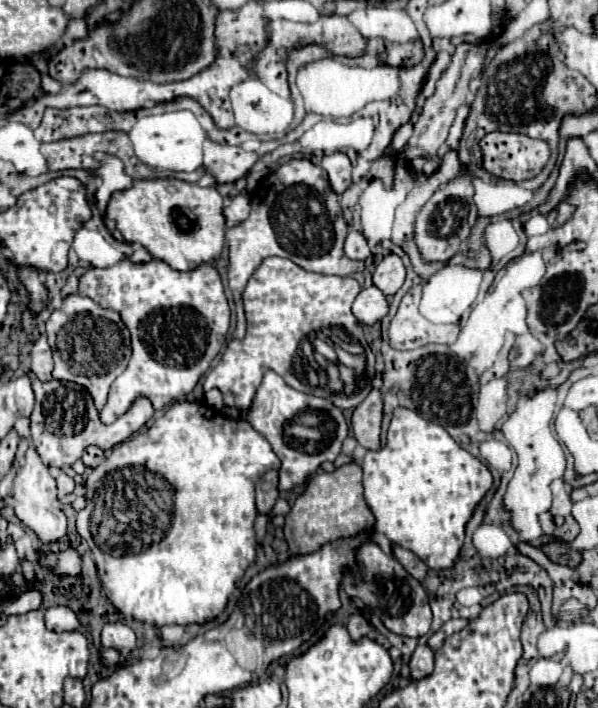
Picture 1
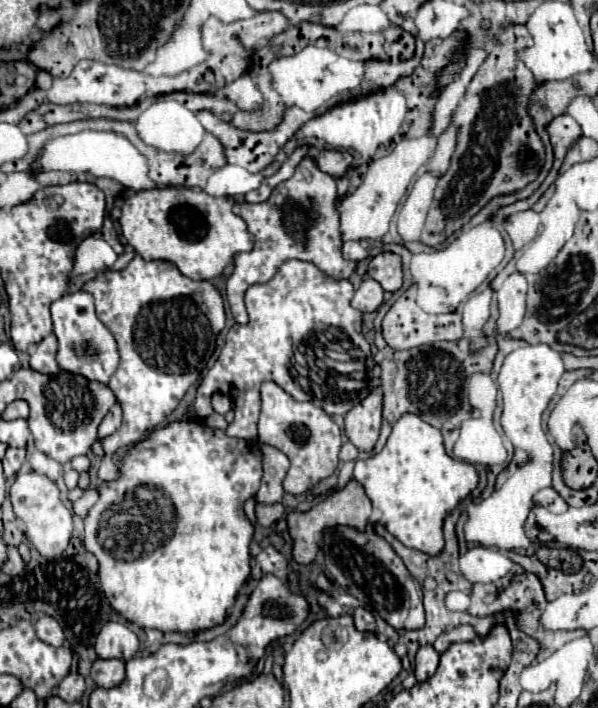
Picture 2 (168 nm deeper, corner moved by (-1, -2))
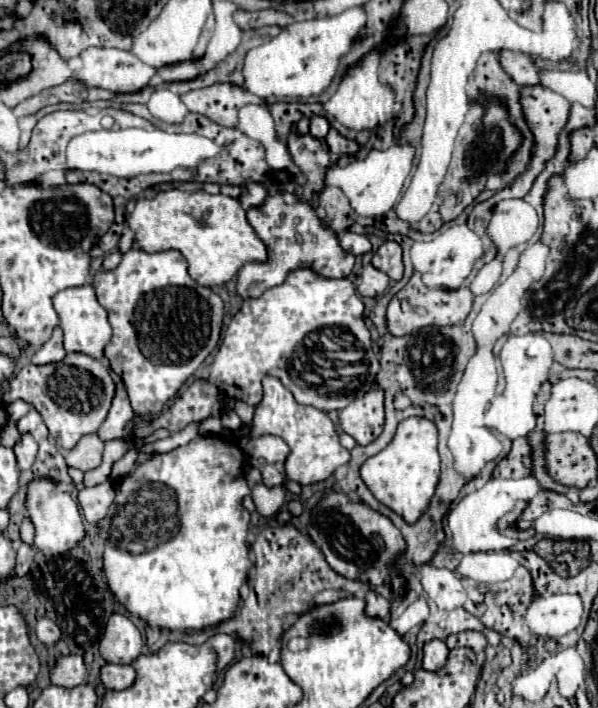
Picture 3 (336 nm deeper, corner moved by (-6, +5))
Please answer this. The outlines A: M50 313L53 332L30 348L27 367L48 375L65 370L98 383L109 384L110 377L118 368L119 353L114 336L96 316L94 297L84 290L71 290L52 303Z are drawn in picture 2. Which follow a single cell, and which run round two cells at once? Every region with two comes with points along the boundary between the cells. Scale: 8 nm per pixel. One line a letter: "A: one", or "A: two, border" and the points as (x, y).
A: two, border (53, 332), (58, 344), (56, 362), (61, 369)

